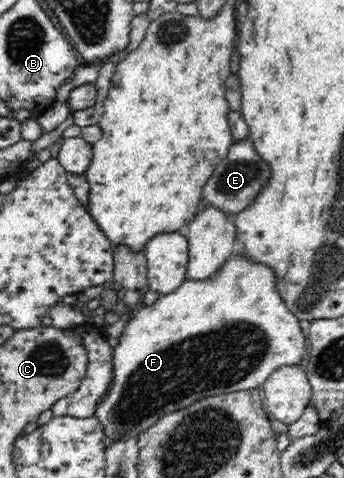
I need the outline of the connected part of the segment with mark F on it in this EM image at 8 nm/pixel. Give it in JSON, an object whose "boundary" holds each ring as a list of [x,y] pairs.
{"boundary":[[[240,255],[228,258],[213,279],[186,279],[174,292],[160,295],[152,306],[138,309],[132,315],[113,348],[112,384],[98,400],[93,415],[104,427],[106,449],[124,437],[138,438],[165,414],[197,400],[256,388],[279,368],[299,365],[307,354],[298,318],[288,311],[276,291],[274,271]]]}

